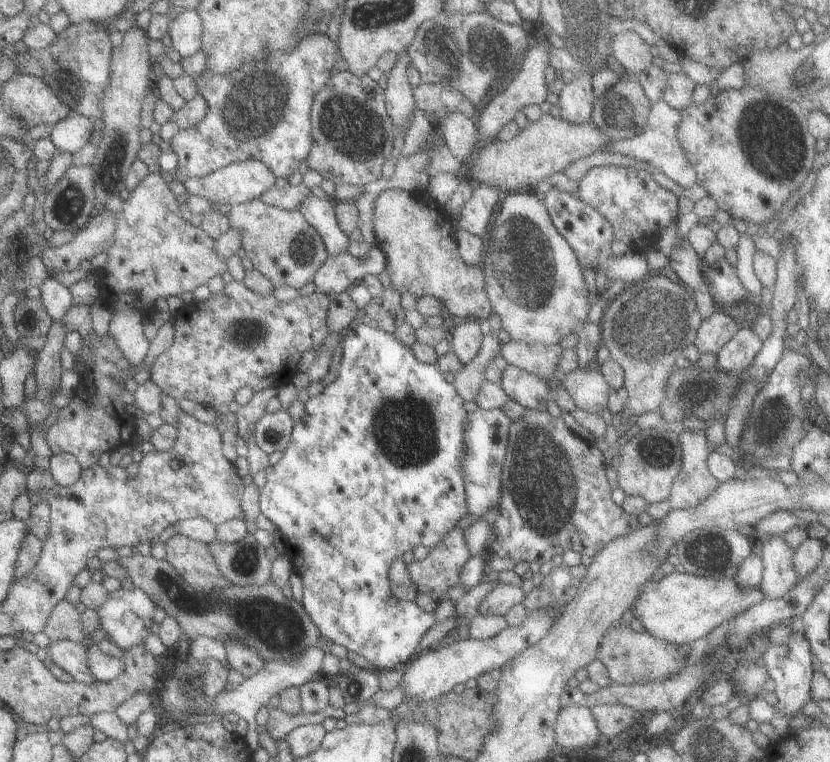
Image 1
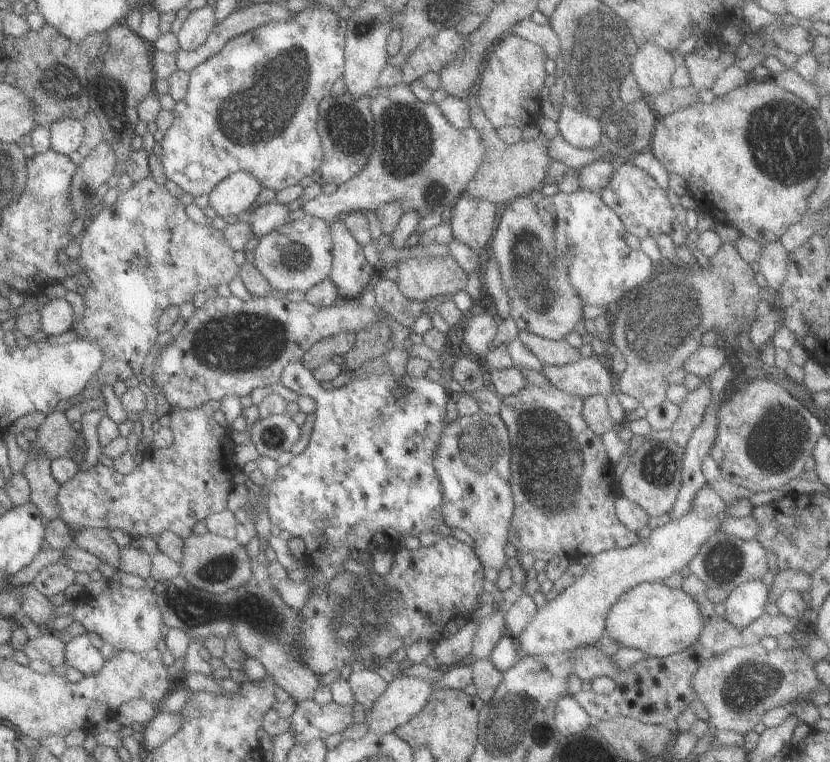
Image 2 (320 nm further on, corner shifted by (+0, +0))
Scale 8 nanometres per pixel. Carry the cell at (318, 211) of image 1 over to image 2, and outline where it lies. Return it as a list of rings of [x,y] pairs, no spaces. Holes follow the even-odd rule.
[[[339,217],[328,223],[332,247],[332,263],[328,279],[334,284],[337,297],[355,299],[376,276],[363,257],[360,245],[345,228]]]

